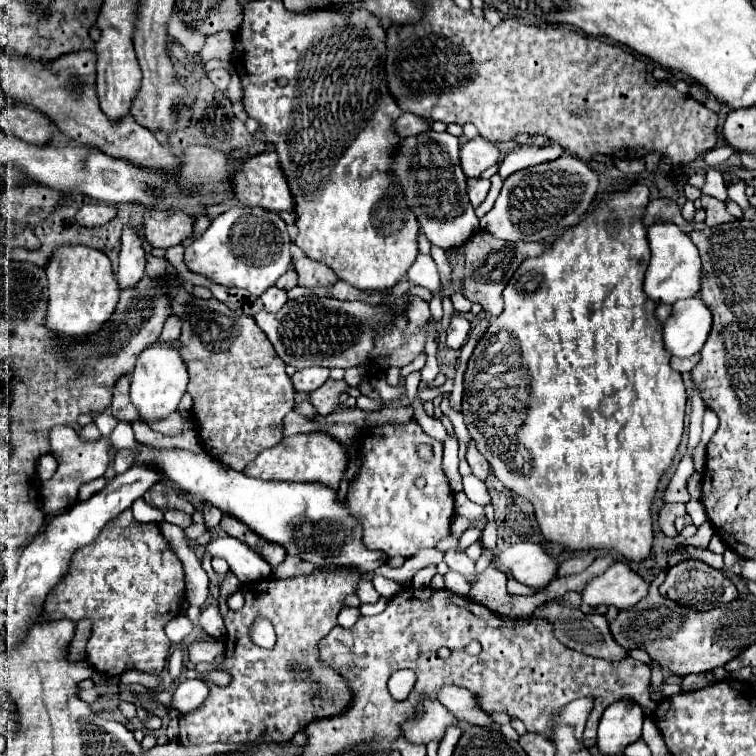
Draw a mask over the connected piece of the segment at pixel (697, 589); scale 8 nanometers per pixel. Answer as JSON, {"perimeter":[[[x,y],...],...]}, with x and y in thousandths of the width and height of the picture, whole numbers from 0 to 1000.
{"perimeter":[[[906,739],[906,742],[898,742],[896,747],[885,750],[882,766],[872,776],[872,784],[882,792],[896,795],[903,803],[922,806],[922,808],[938,808],[938,806],[946,806],[951,800],[959,800],[959,798],[975,792],[975,776],[970,774],[970,769],[956,755],[943,753],[935,745],[922,742],[922,739]]]}

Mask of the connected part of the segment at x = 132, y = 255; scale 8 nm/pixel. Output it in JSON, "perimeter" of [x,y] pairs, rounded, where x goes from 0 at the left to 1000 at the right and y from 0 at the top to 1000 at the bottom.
{"perimeter":[[[165,300],[157,332],[157,356],[155,356],[157,382],[179,380],[179,374],[184,374],[189,364],[192,364],[192,332],[187,313],[176,303]]]}

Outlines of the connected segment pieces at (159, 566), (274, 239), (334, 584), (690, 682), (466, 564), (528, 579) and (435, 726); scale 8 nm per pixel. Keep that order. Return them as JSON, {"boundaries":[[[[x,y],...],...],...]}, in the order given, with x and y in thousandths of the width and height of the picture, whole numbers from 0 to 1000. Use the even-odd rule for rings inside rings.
{"boundaries":[[[[173,673],[163,676],[155,687],[142,692],[131,710],[99,729],[89,761],[78,769],[78,776],[62,787],[57,800],[60,821],[91,819],[97,824],[118,819],[123,827],[120,843],[115,845],[112,864],[115,877],[139,896],[155,896],[163,888],[179,882],[200,893],[210,893],[226,866],[226,848],[218,840],[218,827],[239,811],[239,798],[245,792],[245,763],[242,750],[221,716],[216,713],[208,692],[184,692],[179,689]]],[[[306,274],[287,284],[276,303],[245,329],[245,351],[290,377],[321,380],[335,390],[345,390],[382,356],[382,327],[380,298],[366,282],[345,274]]],[[[417,755],[382,766],[345,766],[343,771],[319,774],[324,800],[316,808],[298,813],[300,866],[295,877],[261,877],[261,890],[298,885],[308,901],[300,909],[276,903],[279,917],[263,938],[237,948],[237,983],[274,985],[284,980],[324,983],[324,980],[385,980],[388,972],[406,962],[414,951],[440,948],[462,933],[464,917],[456,898],[438,882],[422,877],[419,851],[443,827],[454,792],[470,784],[475,758],[459,755]],[[337,819],[356,819],[366,837],[361,858],[337,853],[329,832]]],[[[927,890],[927,893],[909,893],[906,898],[903,898],[903,911],[906,914],[919,914],[919,911],[930,911],[930,909],[935,909],[935,906],[940,906],[946,898],[943,898],[943,893],[940,890]]],[[[594,726],[594,729],[589,731],[589,742],[591,742],[594,753],[610,758],[610,761],[620,769],[620,774],[628,774],[631,761],[634,761],[634,758],[628,755],[628,742],[623,742],[612,729],[607,729],[607,726]]],[[[694,716],[660,729],[655,745],[673,753],[679,766],[700,776],[718,776],[737,758],[737,745],[713,721]]],[[[562,927],[554,933],[549,951],[538,954],[533,959],[533,975],[544,983],[567,983],[567,980],[583,980],[591,962],[607,959],[612,964],[623,962],[615,954],[607,954],[591,935],[586,935],[581,927]]]]}

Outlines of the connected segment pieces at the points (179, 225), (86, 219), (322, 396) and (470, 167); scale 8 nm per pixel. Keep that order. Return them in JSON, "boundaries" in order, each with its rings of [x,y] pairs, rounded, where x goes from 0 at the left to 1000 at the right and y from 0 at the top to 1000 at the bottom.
{"boundaries":[[[[194,279],[189,290],[192,319],[210,329],[224,329],[253,313],[253,303],[255,290],[239,279]]],[[[123,269],[123,271],[112,271],[102,279],[99,292],[110,300],[136,300],[142,298],[147,290],[152,287],[152,274],[149,271],[139,271],[139,269]]],[[[433,501],[422,515],[411,517],[411,522],[406,522],[406,528],[414,533],[414,538],[419,541],[422,549],[435,549],[446,541],[448,522],[459,515],[462,515],[462,509],[454,501],[451,504]]],[[[631,179],[610,194],[610,221],[618,234],[634,234],[636,226],[660,216],[660,197],[647,184]]]]}

